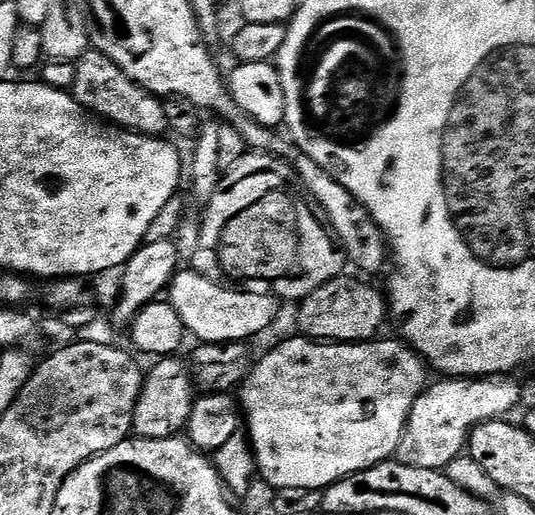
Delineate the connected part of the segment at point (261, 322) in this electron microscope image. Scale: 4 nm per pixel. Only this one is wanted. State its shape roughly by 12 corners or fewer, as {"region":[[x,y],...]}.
{"region":[[178,270],[167,301],[201,343],[252,340],[274,295]]}

